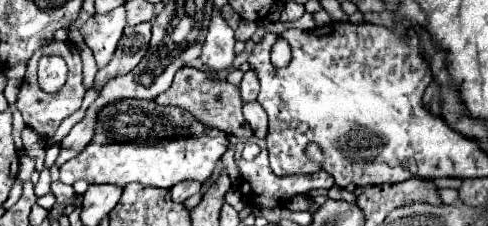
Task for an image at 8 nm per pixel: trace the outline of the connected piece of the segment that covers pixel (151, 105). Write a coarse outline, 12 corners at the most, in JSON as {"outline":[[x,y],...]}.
{"outline":[[118,99],[60,181],[204,183],[228,149],[182,107]]}

